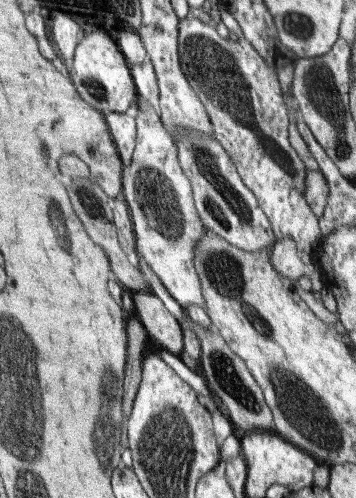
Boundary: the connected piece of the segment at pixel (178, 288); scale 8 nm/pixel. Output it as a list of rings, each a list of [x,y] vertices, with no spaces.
[[[139,95],[135,108],[136,146],[131,163],[123,166],[121,191],[134,225],[136,251],[145,258],[180,306],[198,305],[205,309],[201,280],[194,264],[196,245],[201,241],[205,227],[196,209],[192,182],[181,169],[176,141],[168,133],[154,105]]]

